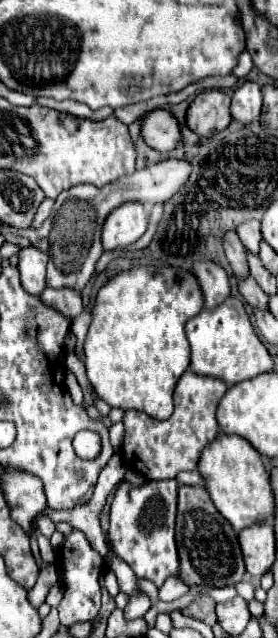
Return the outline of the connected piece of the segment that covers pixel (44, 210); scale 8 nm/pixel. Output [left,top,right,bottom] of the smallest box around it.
[32,197,54,227]

